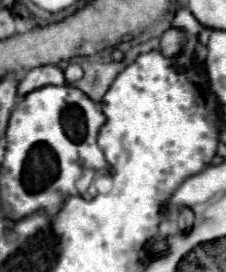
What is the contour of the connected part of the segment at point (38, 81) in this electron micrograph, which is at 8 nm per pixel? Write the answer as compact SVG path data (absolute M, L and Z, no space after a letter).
M42 65L36 69L30 69L24 79L18 83L18 97L26 97L26 93L32 93L34 89L46 87L46 85L64 85L64 73L56 65Z

